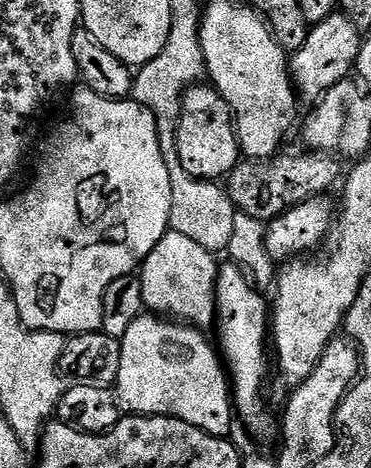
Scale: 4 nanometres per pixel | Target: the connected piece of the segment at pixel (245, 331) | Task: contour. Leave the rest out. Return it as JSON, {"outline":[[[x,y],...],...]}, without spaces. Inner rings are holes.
{"outline":[[[230,261],[220,266],[215,286],[218,346],[229,372],[234,410],[238,418],[239,415],[243,418],[242,426],[259,441],[271,431],[271,411],[263,396],[263,386],[267,383],[267,359],[269,363],[269,303],[263,300],[263,295],[264,292],[247,278],[243,268]]]}

